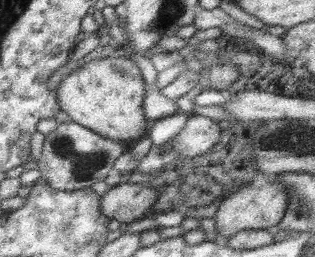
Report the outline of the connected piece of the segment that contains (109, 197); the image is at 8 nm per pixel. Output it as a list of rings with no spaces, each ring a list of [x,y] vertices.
[[[118,183],[100,196],[100,212],[120,223],[128,224],[149,214],[158,191],[147,184]]]

